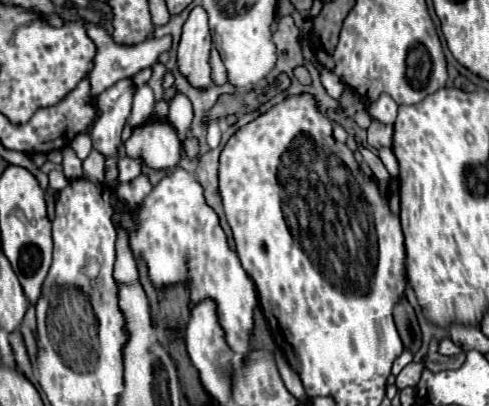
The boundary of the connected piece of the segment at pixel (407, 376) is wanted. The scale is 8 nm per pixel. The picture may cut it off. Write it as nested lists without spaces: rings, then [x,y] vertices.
[[[411,362],[411,364],[407,364],[407,366],[401,370],[401,374],[397,376],[397,388],[403,390],[403,388],[407,388],[407,386],[411,386],[411,388],[417,386],[423,370],[425,370],[425,366],[423,366],[421,362]]]

